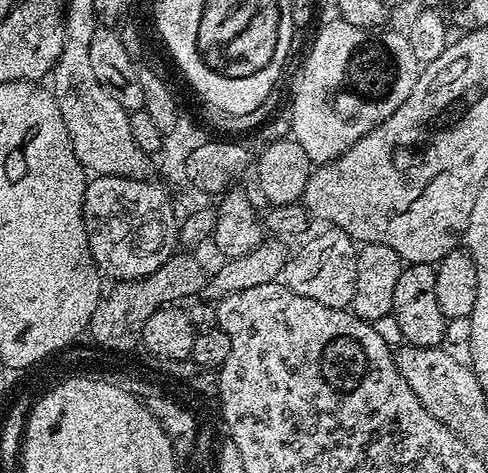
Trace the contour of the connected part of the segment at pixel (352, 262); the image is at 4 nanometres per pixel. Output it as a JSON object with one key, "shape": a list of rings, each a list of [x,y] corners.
{"shape":[[[324,228],[321,234],[316,234],[300,251],[289,257],[288,263],[284,266],[282,281],[290,288],[290,292],[298,292],[298,296],[306,296],[317,304],[326,304],[326,308],[338,308],[347,310],[354,300],[354,280],[358,280],[358,253],[357,243],[341,230],[335,228]]]}

